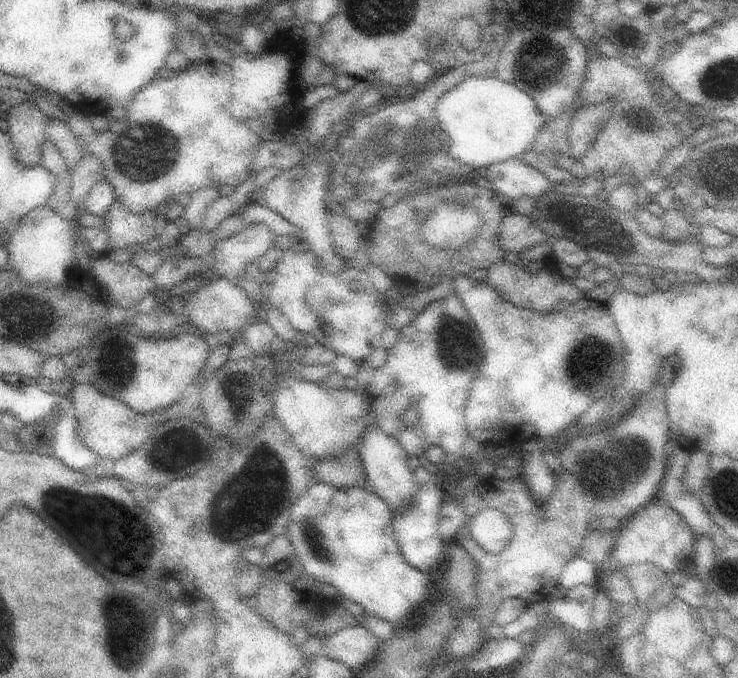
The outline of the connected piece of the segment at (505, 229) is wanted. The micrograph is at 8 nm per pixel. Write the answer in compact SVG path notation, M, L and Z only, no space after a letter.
M509 210L497 228L497 240L503 252L519 252L529 248L535 242L547 242L547 236L535 228L525 216L521 216L515 210Z

